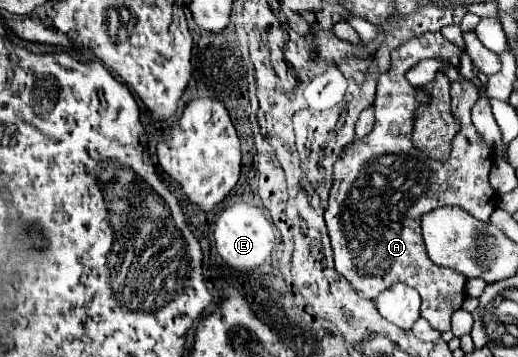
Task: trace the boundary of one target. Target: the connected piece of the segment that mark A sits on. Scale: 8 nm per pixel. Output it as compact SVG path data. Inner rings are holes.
M440 33L414 37L392 51L392 69L378 79L376 99L372 105L376 113L374 129L366 137L346 145L342 155L338 155L324 219L332 241L336 269L352 283L358 295L364 299L376 299L376 295L390 285L406 283L422 297L420 317L430 321L434 329L448 331L452 313L464 303L466 277L454 269L436 265L428 257L420 219L424 213L448 205L464 207L466 213L486 223L490 213L496 209L498 195L488 183L492 151L482 143L470 121L470 109L478 99L478 89L474 85L452 85L452 115L458 119L460 131L454 135L452 153L444 163L428 159L410 143L414 109L418 103L426 101L426 95L418 91L418 87L412 87L404 79L404 73L418 61L438 55L458 67L460 49L448 43ZM362 235L368 235L368 239L362 239Z

